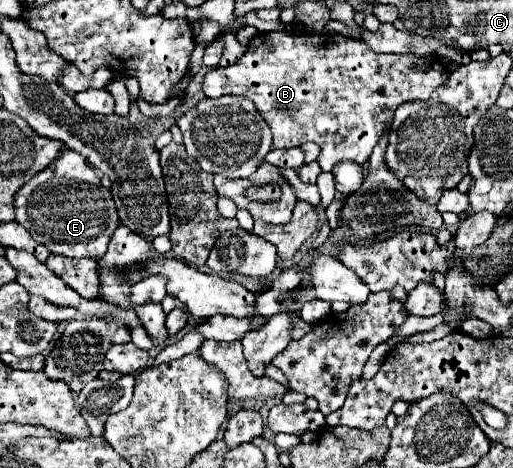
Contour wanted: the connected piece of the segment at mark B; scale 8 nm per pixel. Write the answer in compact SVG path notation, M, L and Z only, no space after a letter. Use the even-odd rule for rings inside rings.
M267 32L253 38L243 58L231 66L213 68L203 80L203 92L209 98L223 94L235 94L251 98L263 120L271 126L273 148L301 146L303 142L315 142L321 152L317 156L319 166L329 172L337 162L351 160L365 164L371 150L389 128L395 110L407 100L425 100L431 92L441 86L449 70L437 56L415 56L415 54L377 54L367 48L365 42L345 38L335 32Z

